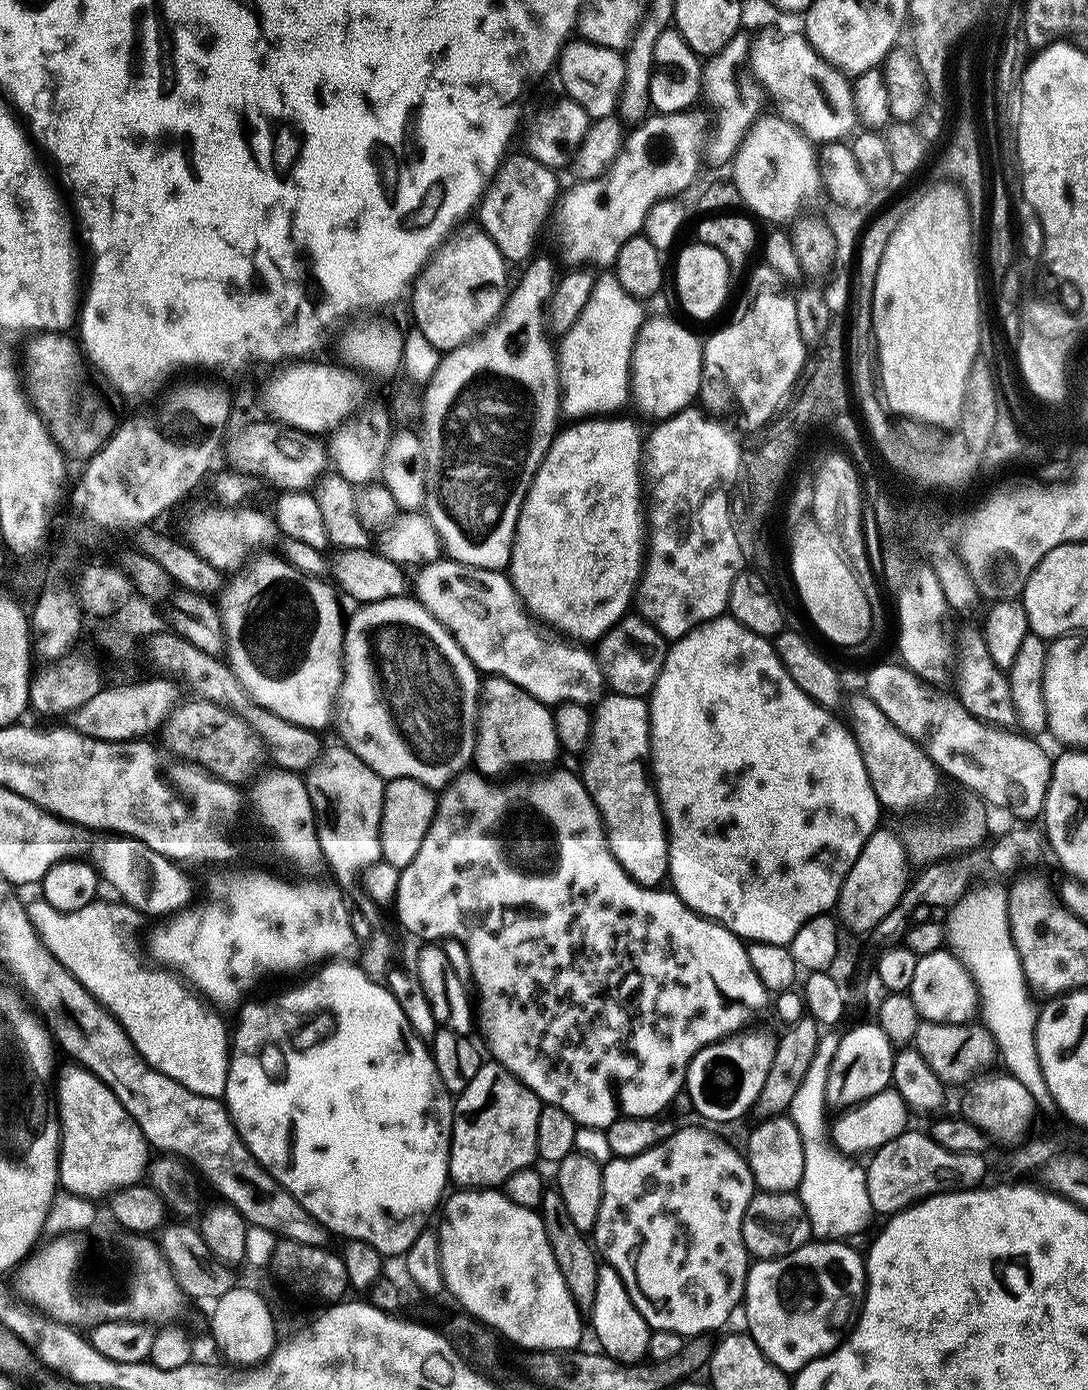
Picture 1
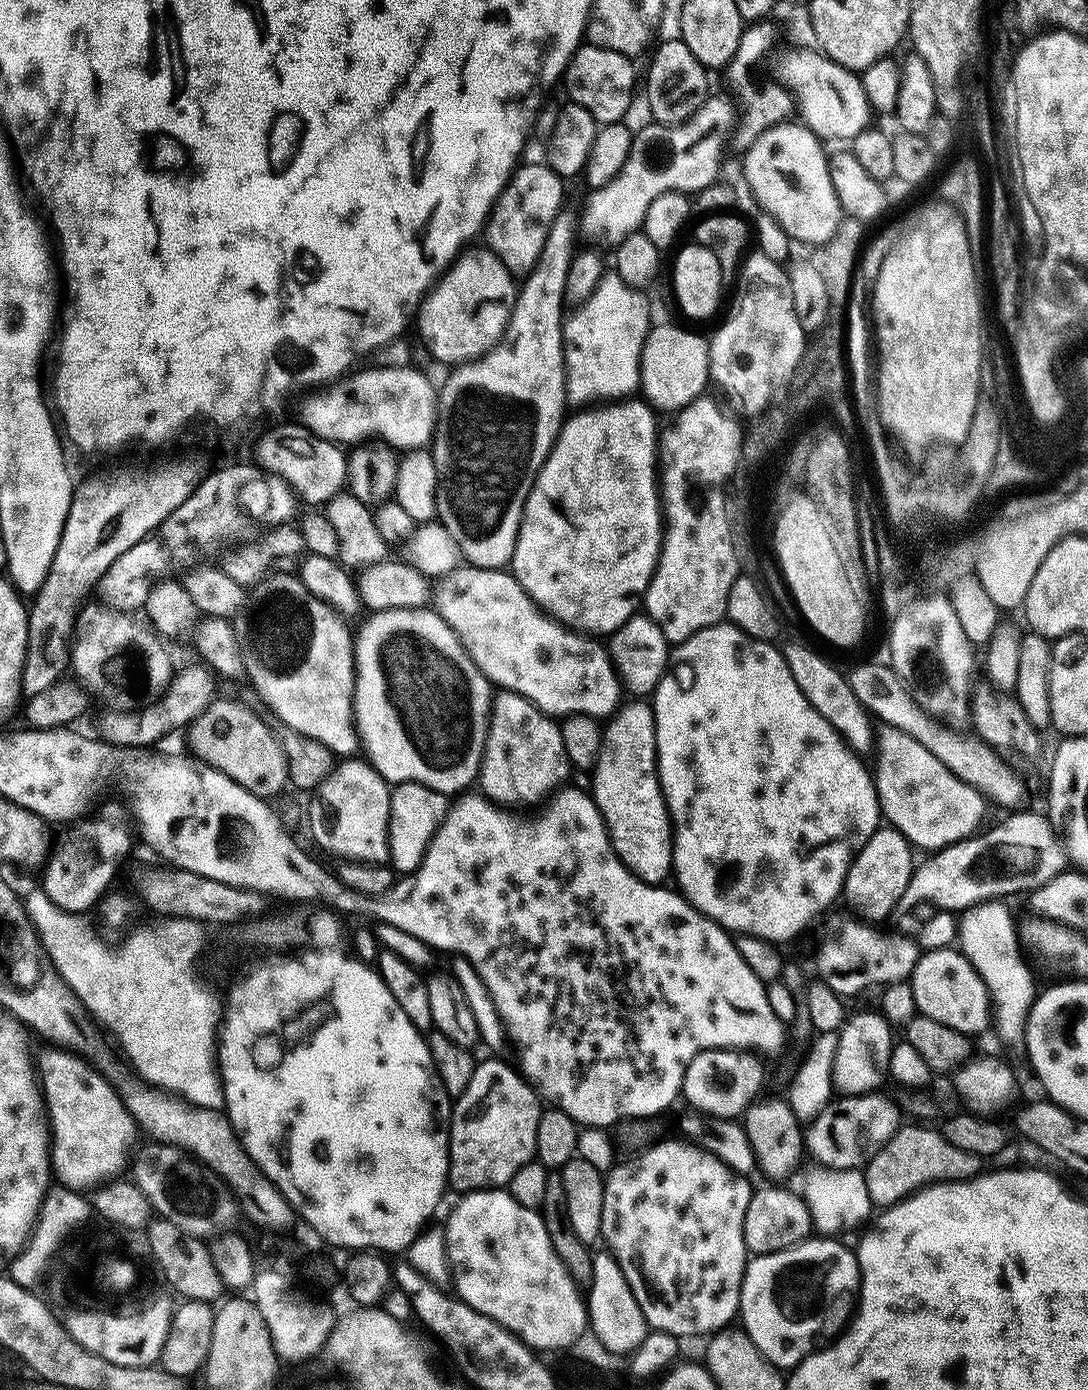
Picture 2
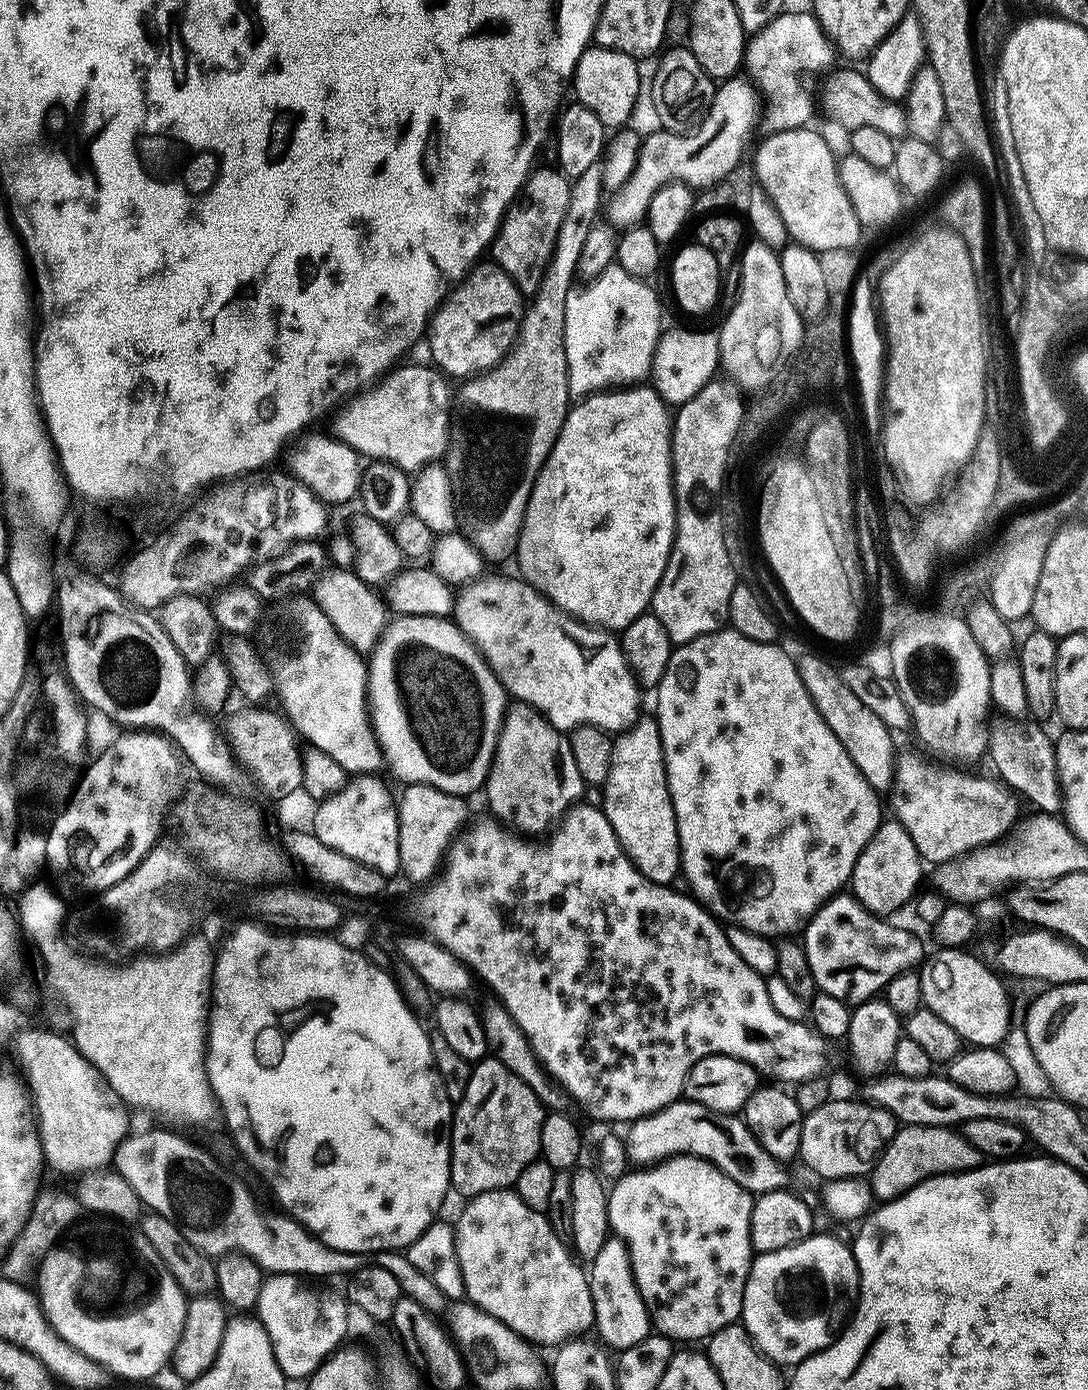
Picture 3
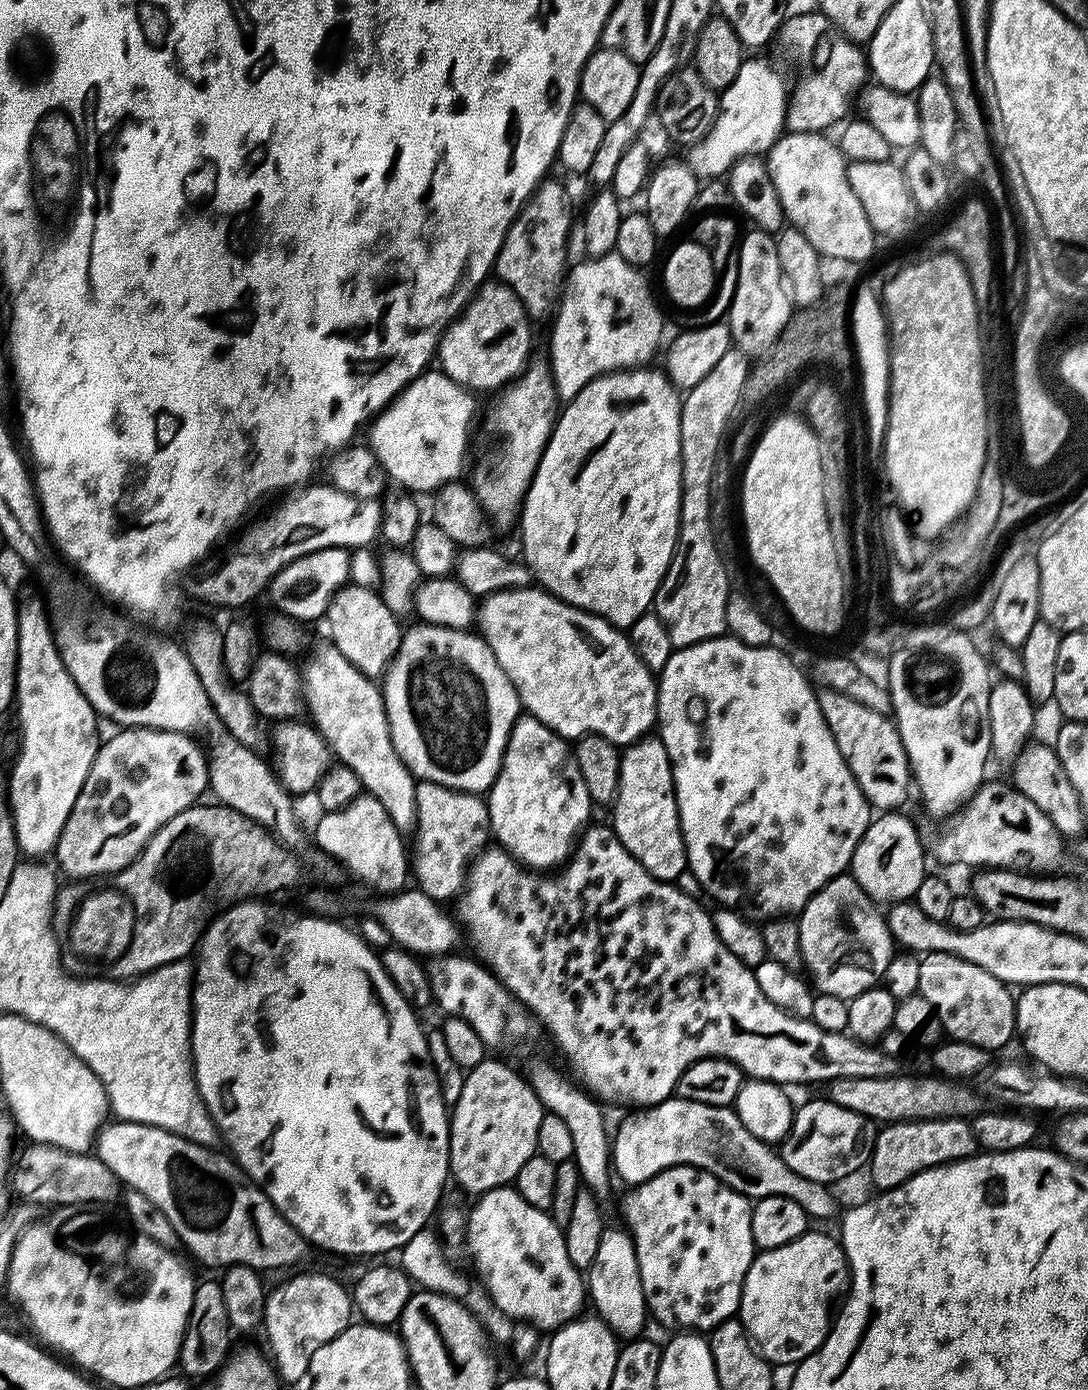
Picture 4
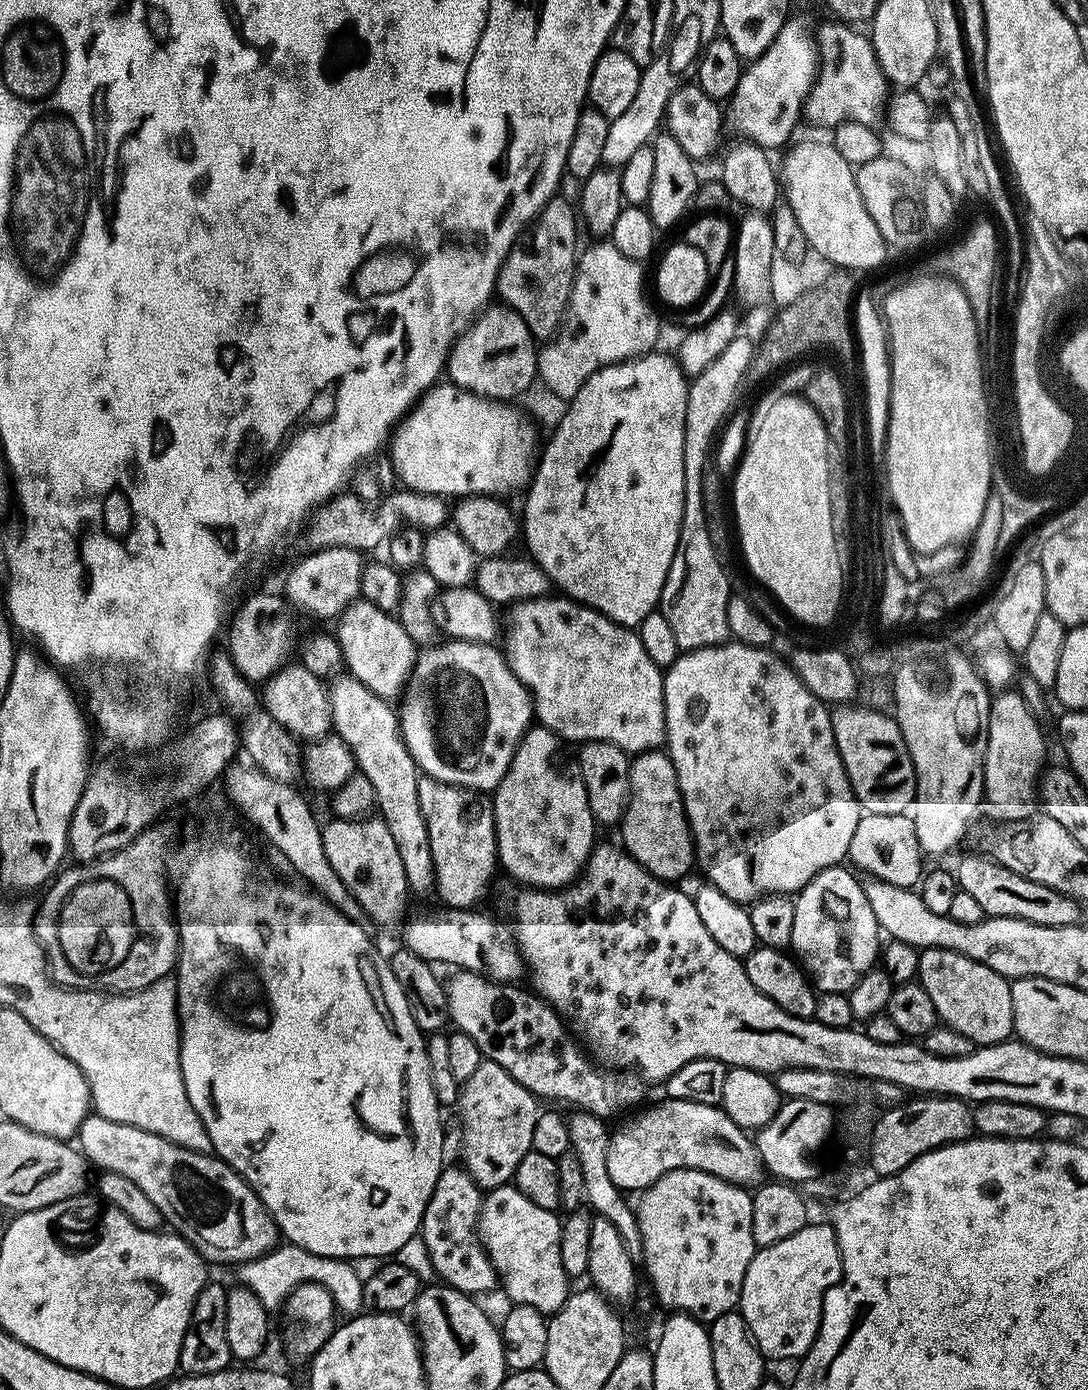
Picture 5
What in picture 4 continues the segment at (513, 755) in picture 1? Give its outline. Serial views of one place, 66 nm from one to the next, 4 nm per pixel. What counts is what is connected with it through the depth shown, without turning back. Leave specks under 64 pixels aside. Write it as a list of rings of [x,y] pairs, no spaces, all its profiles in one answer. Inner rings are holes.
[[[521,714],[510,730],[496,780],[486,793],[486,803],[495,843],[532,870],[552,870],[567,861],[574,850],[574,841],[589,823],[588,815],[594,811],[586,782],[582,782],[582,774],[576,771],[570,759],[569,741],[550,730],[550,726],[542,723],[537,716],[527,714]]]

